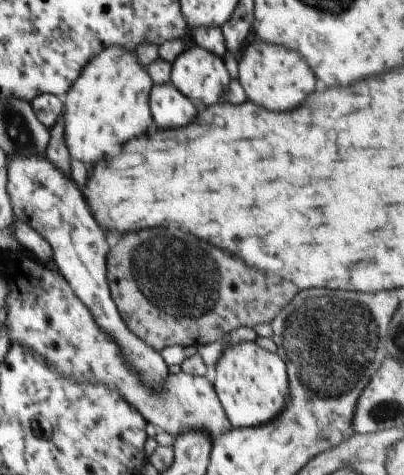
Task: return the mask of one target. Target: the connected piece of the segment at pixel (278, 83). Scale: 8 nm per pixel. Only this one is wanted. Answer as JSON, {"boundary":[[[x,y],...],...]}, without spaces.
{"boundary":[[[260,40],[248,41],[237,60],[237,79],[244,88],[244,94],[256,106],[266,110],[282,112],[298,106],[314,90],[314,74],[308,64],[300,60],[294,50],[284,50],[284,46],[272,46]]]}

